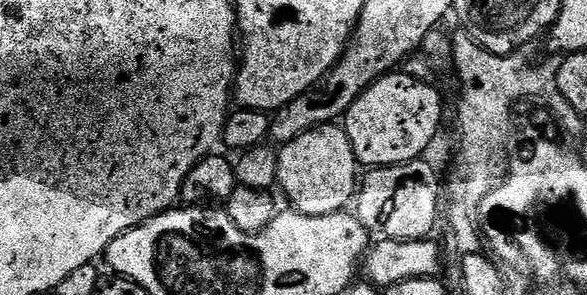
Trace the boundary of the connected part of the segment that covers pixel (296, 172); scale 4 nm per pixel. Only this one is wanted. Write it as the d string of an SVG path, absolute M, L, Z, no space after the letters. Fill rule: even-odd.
M341 126L314 127L278 151L277 186L282 187L283 193L290 198L289 206L305 215L327 215L347 210L359 183L360 164Z

